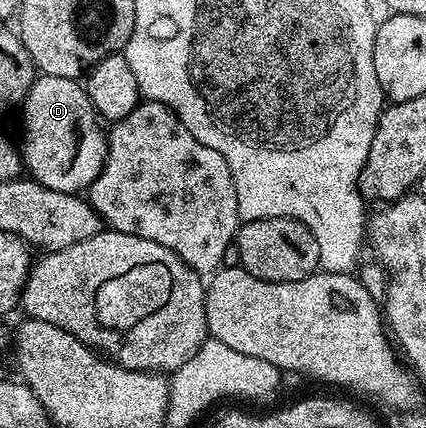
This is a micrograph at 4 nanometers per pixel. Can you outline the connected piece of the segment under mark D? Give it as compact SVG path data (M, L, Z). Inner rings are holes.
M38 76L25 96L24 109L23 165L28 176L51 191L80 194L88 190L105 166L107 133L101 130L86 86L72 77Z

